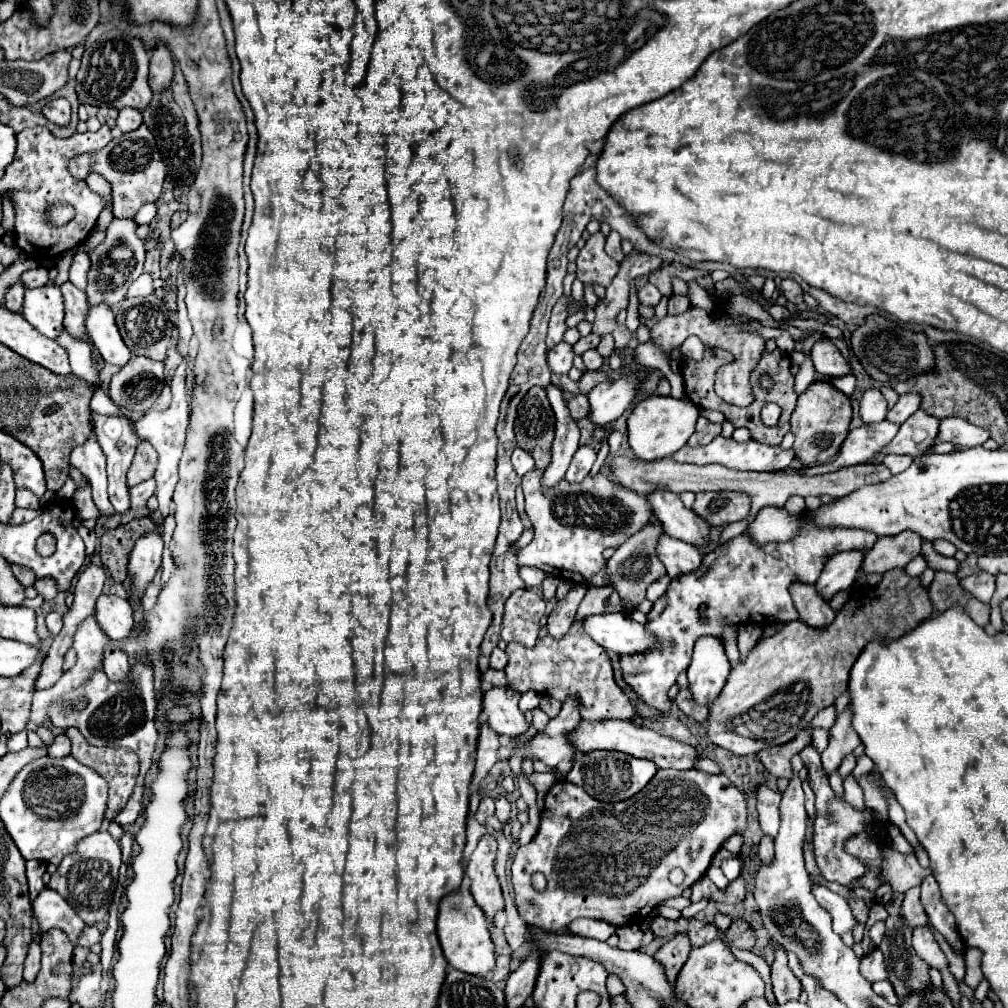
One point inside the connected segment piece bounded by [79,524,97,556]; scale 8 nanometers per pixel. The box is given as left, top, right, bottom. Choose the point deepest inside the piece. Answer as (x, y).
(88, 536)

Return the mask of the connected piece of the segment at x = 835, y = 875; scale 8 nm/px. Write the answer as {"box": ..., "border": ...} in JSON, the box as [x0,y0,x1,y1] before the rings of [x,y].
{"box":[799,746,871,884],"border":[[[807,746],[799,754],[809,770],[809,784],[815,792],[815,824],[813,824],[813,848],[815,848],[815,860],[821,870],[821,876],[829,882],[837,884],[849,884],[855,878],[861,878],[867,872],[867,864],[861,862],[857,856],[851,856],[845,852],[845,842],[857,834],[861,834],[867,824],[871,822],[871,814],[867,810],[857,810],[855,806],[847,804],[843,798],[837,798],[835,792],[829,786],[829,776],[823,770],[821,756],[815,750],[815,746]]]}

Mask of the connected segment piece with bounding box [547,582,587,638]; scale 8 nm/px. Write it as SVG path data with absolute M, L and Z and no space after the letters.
M571 584L571 590L565 598L561 598L557 602L557 606L553 608L553 612L549 614L549 622L547 622L547 630L549 630L549 636L553 638L563 638L573 620L575 620L575 614L577 614L577 608L579 608L579 602L583 600L587 592L587 584Z

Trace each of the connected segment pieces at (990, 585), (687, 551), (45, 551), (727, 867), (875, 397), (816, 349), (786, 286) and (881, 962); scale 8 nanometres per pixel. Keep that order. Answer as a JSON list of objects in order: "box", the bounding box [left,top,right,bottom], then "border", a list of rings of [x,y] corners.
[{"box":[961,572,995,604],"border":[[[987,572],[967,576],[965,580],[961,580],[961,588],[967,590],[971,596],[975,596],[979,602],[987,604],[995,592],[995,576]]]},{"box":[657,534,703,578],"border":[[[665,534],[657,544],[657,554],[659,554],[659,560],[665,564],[669,578],[679,578],[683,574],[695,572],[703,560],[703,554],[697,548],[681,540],[669,538]]]},{"box":[35,534,55,556],"border":[[[51,534],[39,536],[39,540],[35,544],[35,550],[37,550],[39,556],[51,556],[55,552],[55,538]]]},{"box":[721,856,741,880],"border":[[[737,856],[733,858],[727,858],[721,862],[721,870],[723,874],[729,878],[729,880],[735,880],[739,874],[741,874],[741,860]]]},{"box":[859,388,887,424],"border":[[[869,388],[865,390],[861,402],[859,402],[859,418],[863,420],[863,424],[875,424],[885,420],[887,414],[887,402],[883,398],[883,394],[877,388]]]},{"box":[811,340,851,378],"border":[[[829,340],[817,342],[811,350],[811,358],[813,358],[815,370],[819,374],[823,374],[825,378],[841,378],[841,376],[851,374],[849,362],[843,358],[843,354],[837,350],[837,346],[831,344]]]},{"box":[781,278,803,306],"border":[[[791,278],[783,280],[781,282],[781,290],[783,290],[783,296],[789,302],[793,302],[795,306],[801,306],[803,304],[803,290],[801,290],[801,286],[795,280],[791,280]]]},{"box":[861,948,888,983],"border":[[[873,948],[861,958],[861,974],[871,983],[888,979],[888,969],[885,957],[879,948]]]}]

